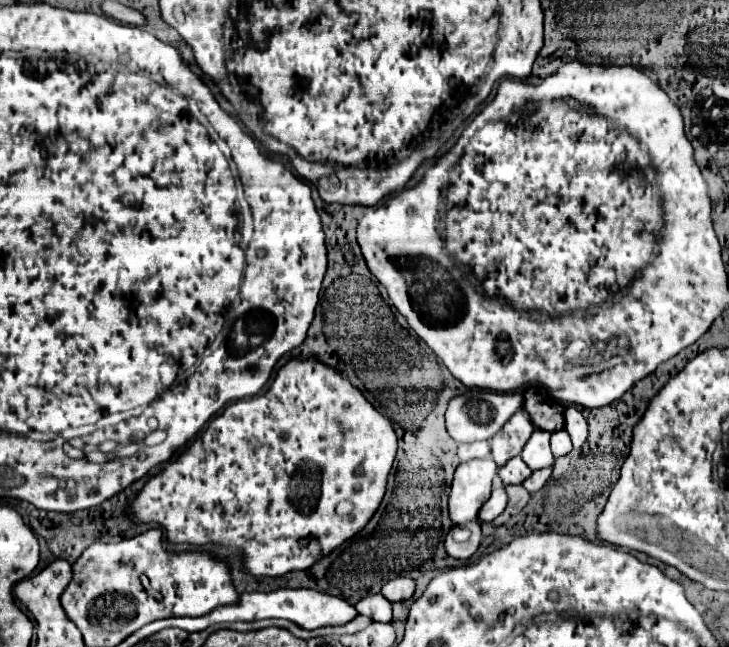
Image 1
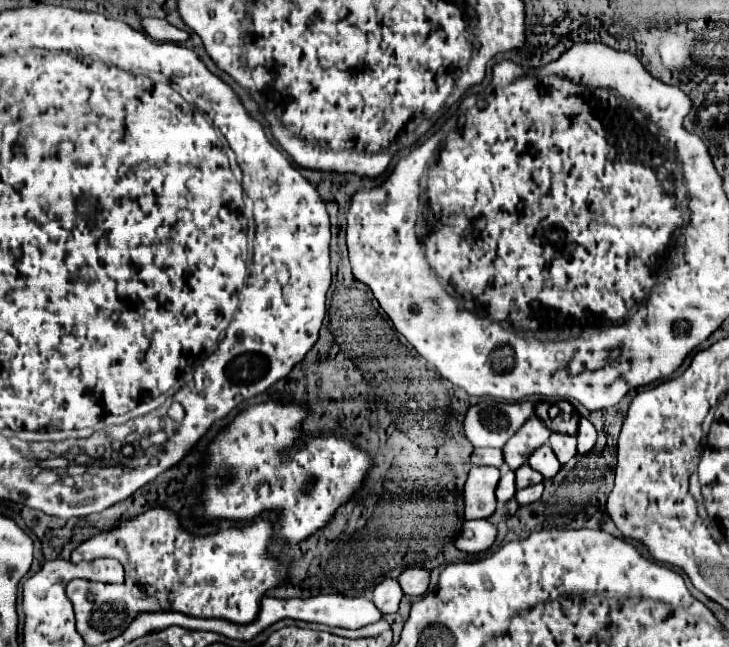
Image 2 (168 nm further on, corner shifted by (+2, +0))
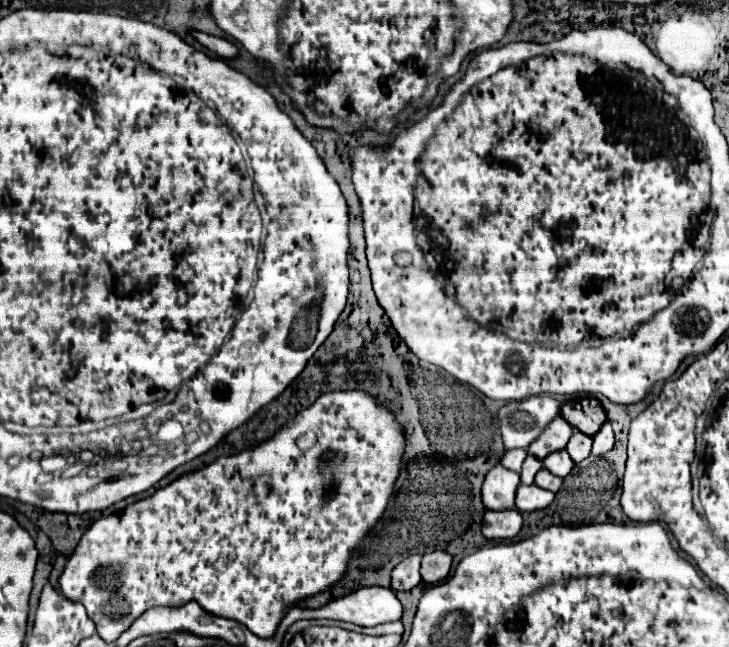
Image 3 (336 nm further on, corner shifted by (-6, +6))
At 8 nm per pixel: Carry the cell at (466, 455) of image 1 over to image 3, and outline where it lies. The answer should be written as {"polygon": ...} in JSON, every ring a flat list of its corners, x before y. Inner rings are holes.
{"polygon":[[506,449,500,457,500,463,506,467,506,469,512,469,512,471,520,471,522,467,522,461,526,457,526,451,524,449]]}

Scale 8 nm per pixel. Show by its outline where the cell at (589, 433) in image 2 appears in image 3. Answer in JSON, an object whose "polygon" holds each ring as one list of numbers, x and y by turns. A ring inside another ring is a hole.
{"polygon":[[604,423,602,429,592,437,592,453,594,455,604,455,612,445,614,445,614,431,610,427,610,423]]}

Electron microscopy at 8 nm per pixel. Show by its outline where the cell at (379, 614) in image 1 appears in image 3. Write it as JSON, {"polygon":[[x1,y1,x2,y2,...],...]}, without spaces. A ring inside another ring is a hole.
{"polygon":[[414,555,414,557,406,557,394,571,392,571,392,591,410,591,414,589,416,585,420,585,420,555]]}

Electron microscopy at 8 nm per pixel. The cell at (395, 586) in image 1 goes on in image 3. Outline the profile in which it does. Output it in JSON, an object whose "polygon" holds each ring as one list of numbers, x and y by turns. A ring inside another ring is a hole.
{"polygon":[[444,551,426,553,422,557,422,565,420,565,422,581,428,583,428,585,434,585,434,583,448,577,450,567,452,567,452,557,448,553,444,553]]}

